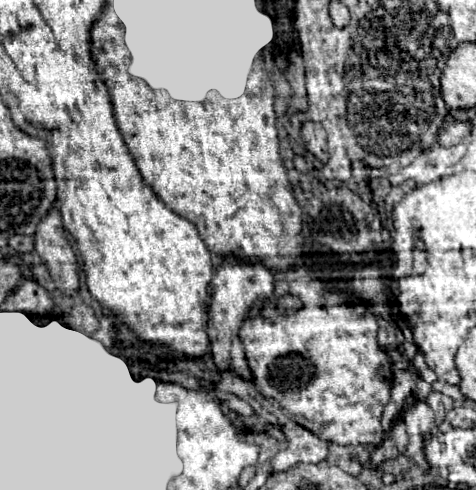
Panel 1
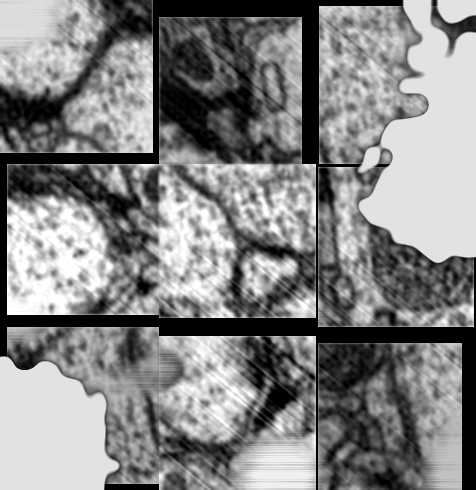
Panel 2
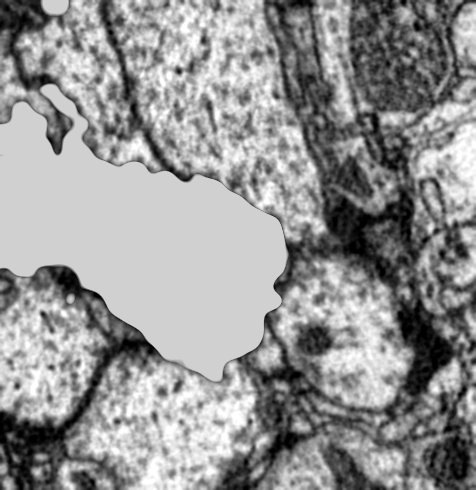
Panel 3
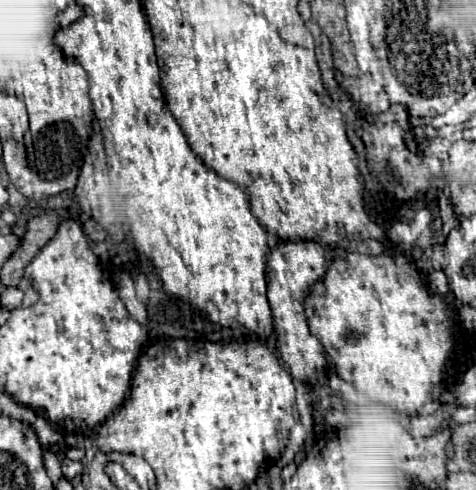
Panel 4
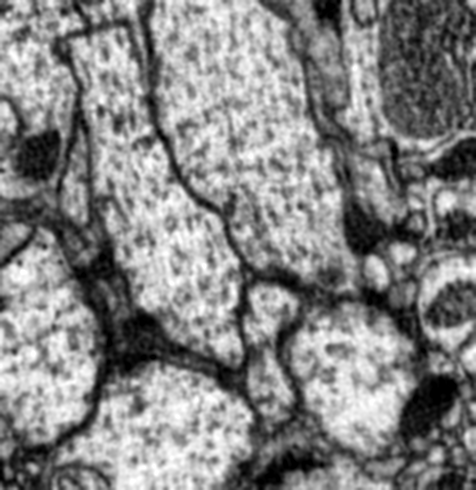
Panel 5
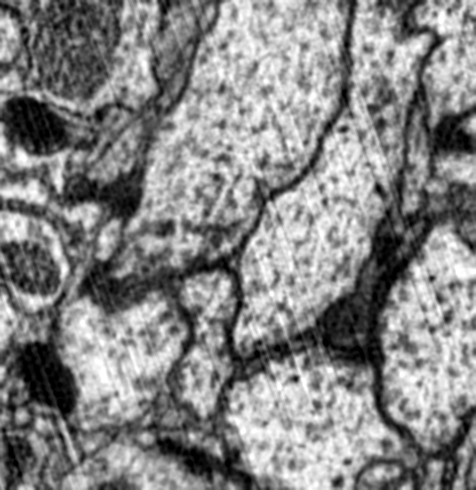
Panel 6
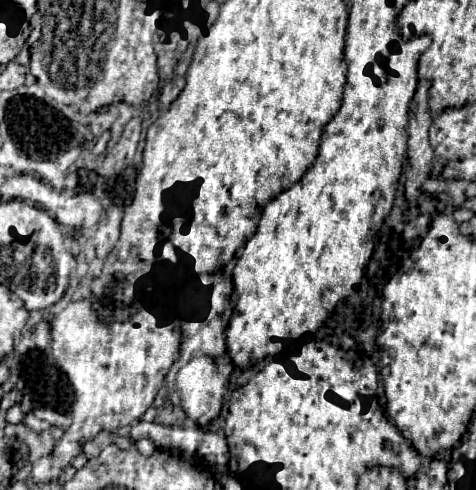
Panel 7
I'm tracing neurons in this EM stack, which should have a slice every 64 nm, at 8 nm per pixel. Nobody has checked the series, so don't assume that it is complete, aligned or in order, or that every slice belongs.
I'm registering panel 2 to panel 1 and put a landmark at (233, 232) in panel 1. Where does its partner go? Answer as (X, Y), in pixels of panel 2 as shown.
(259, 210)

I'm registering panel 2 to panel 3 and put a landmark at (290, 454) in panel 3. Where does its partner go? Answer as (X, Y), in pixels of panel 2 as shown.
(140, 302)

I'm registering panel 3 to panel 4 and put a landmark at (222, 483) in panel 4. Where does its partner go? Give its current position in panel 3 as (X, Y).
(186, 489)

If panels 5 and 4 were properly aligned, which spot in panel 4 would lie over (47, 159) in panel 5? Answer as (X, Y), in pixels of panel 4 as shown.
(63, 149)

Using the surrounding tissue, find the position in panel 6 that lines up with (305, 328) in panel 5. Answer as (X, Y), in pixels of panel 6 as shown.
(175, 303)

